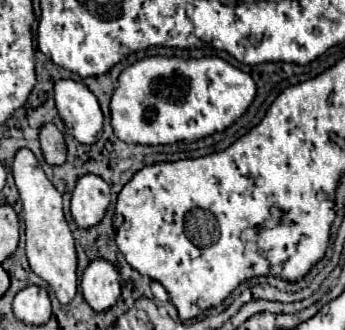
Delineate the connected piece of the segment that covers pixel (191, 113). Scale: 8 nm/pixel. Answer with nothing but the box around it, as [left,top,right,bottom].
[109,55,255,145]

